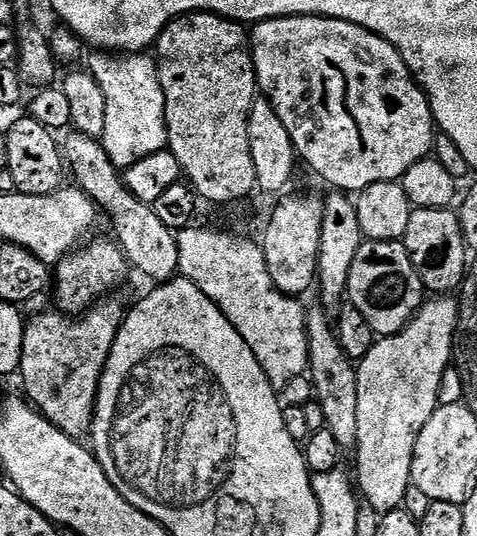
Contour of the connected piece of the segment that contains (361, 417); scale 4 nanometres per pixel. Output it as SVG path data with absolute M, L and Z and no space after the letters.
M434 296L423 301L414 319L399 334L387 334L375 341L374 347L357 363L360 400L356 407L356 432L358 433L358 478L356 486L361 497L373 510L385 512L399 509L405 494L412 485L412 456L416 452L416 440L424 432L424 424L440 405L441 377L452 366L454 334L458 331L458 302L450 296Z

